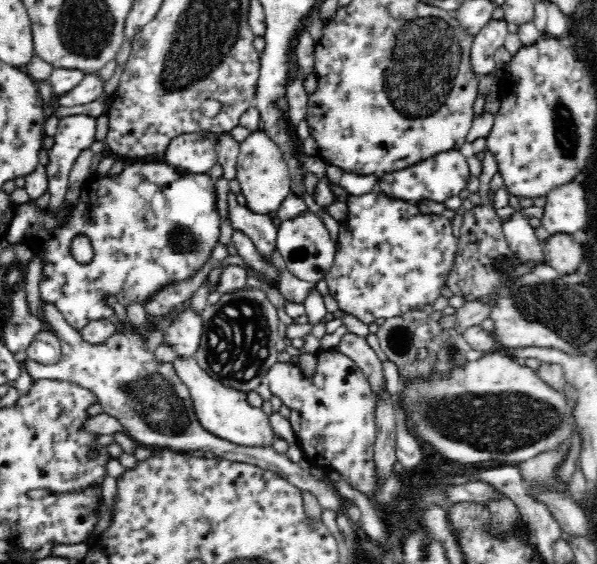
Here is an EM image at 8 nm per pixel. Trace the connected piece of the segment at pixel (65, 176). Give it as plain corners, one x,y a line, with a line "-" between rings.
75,114
75,116
67,116
58,120
58,127
54,134
54,145
48,151
50,160
47,164
46,171
48,174
48,191
49,203
45,209
45,217
54,217
59,213
63,206
63,198
67,194
67,184
69,180
69,172
77,160
80,152
88,148
95,139
96,118
86,116
85,114

